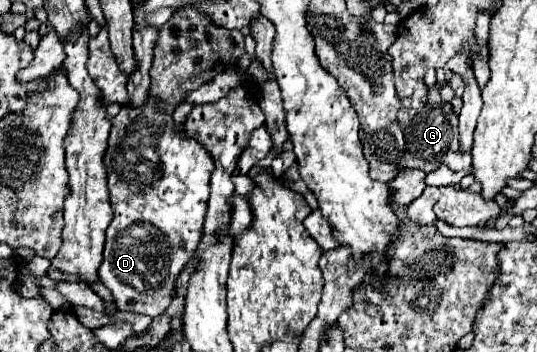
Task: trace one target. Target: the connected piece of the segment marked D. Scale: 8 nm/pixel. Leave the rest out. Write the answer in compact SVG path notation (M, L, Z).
M123 107L119 111L119 115L111 119L111 137L109 137L109 149L105 153L105 163L107 163L107 173L109 173L107 187L109 187L109 201L111 201L111 209L113 209L113 221L107 227L103 263L99 267L99 281L113 293L119 311L131 311L131 313L141 313L141 315L149 315L149 317L163 315L165 309L173 301L175 277L179 277L179 269L183 269L183 265L187 265L187 257L191 257L191 253L195 253L195 249L199 247L199 241L203 237L201 229L203 229L203 217L207 213L207 201L209 201L209 177L215 169L213 159L195 139L189 139L183 129L181 131L173 129L173 117L171 115L165 115L157 107L145 107L145 109L143 107L139 107L139 109Z

